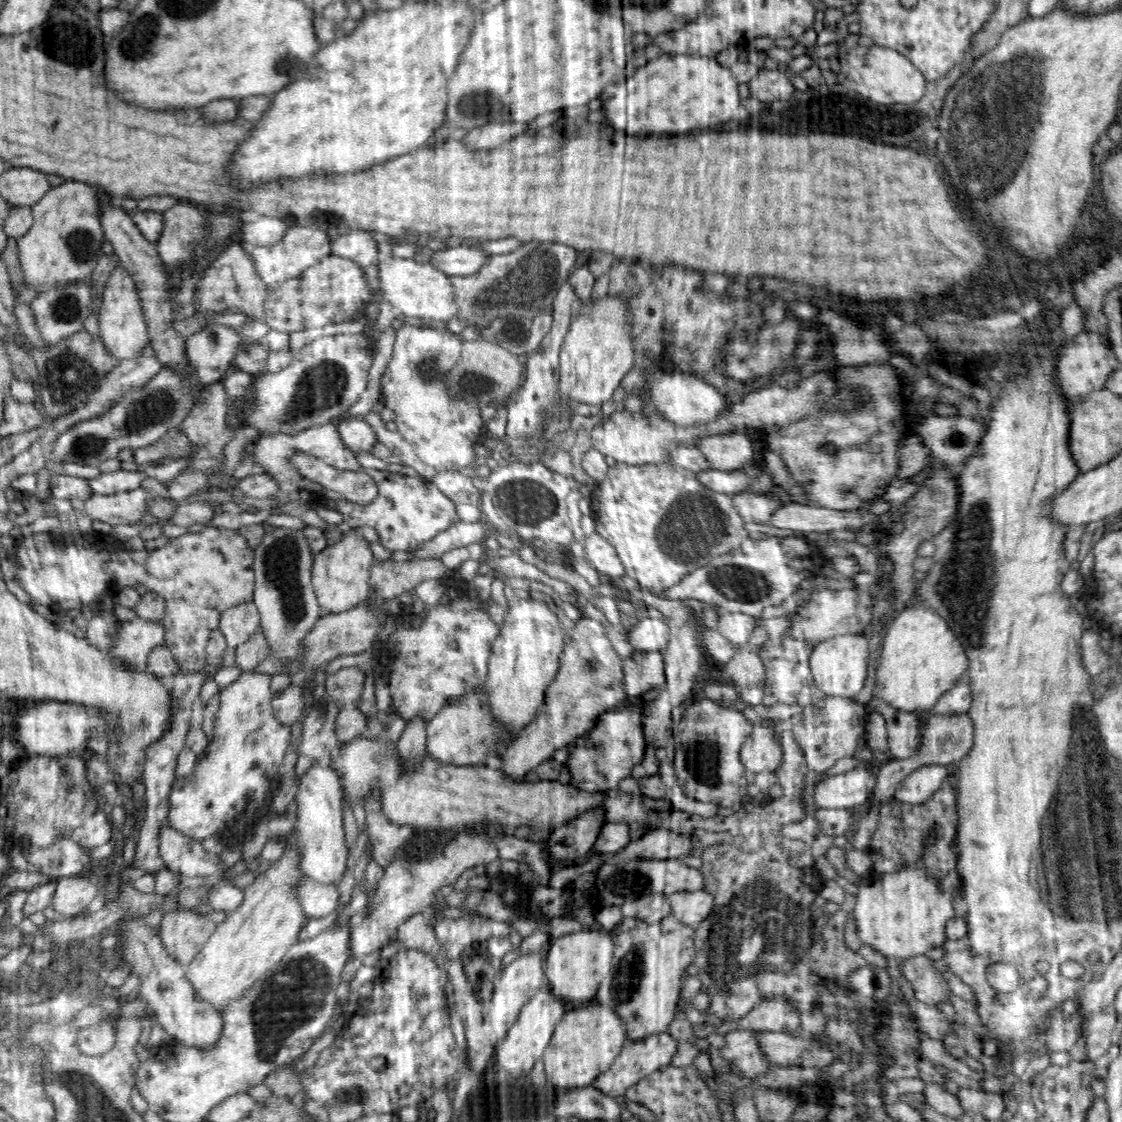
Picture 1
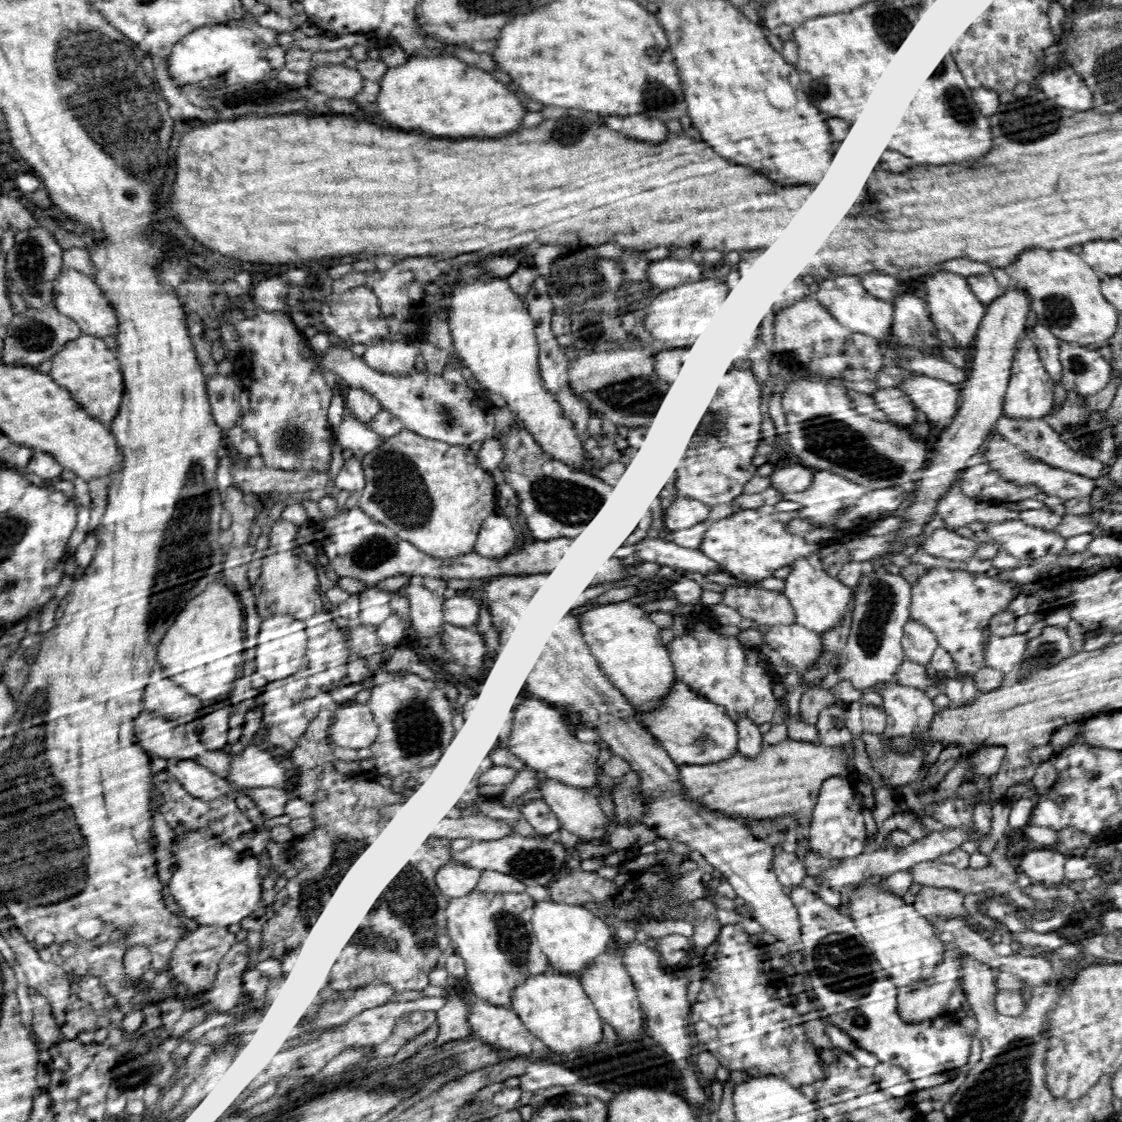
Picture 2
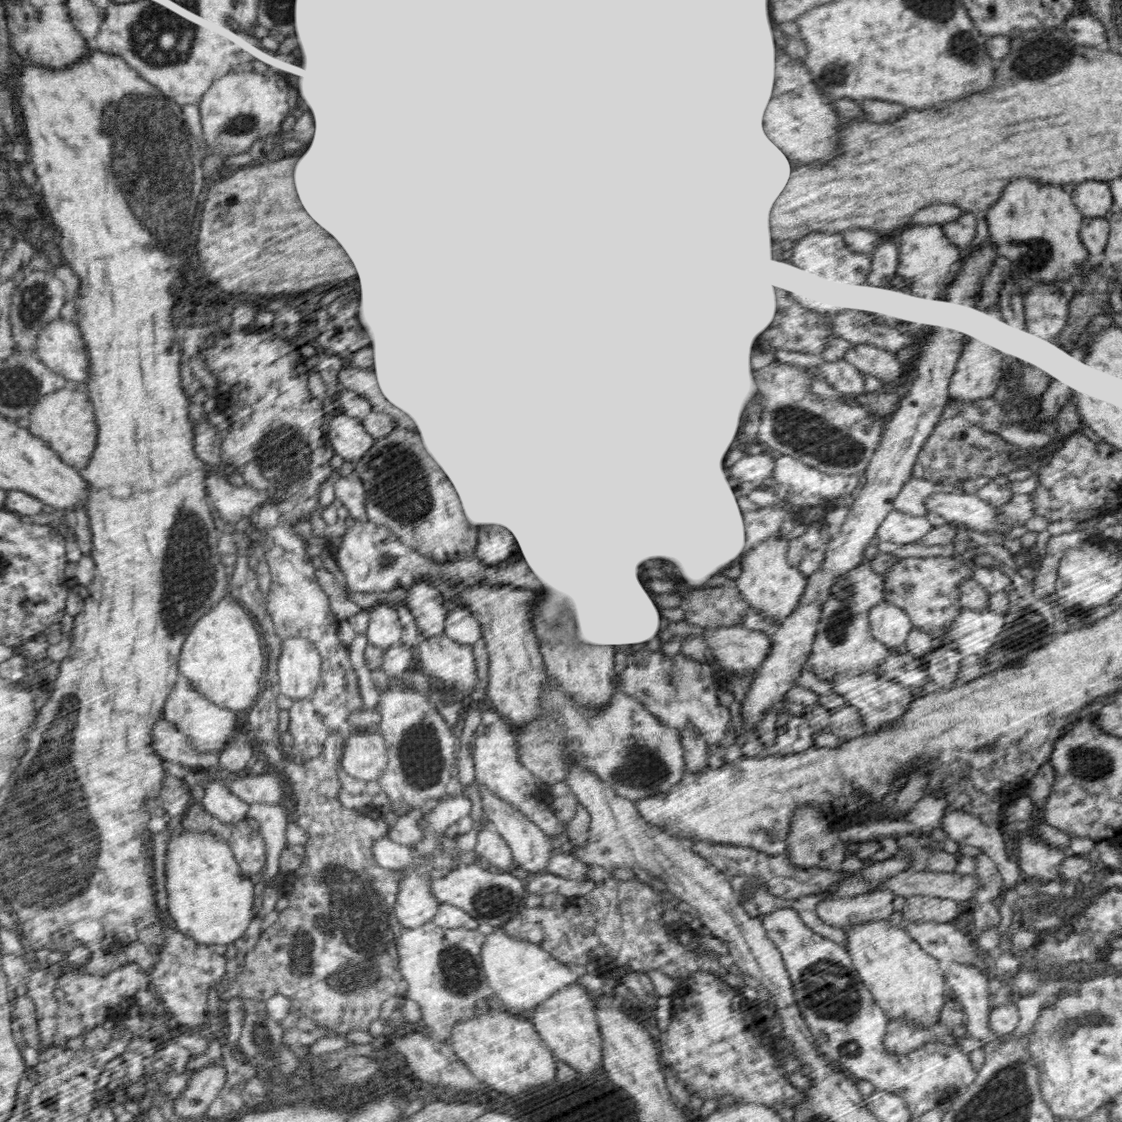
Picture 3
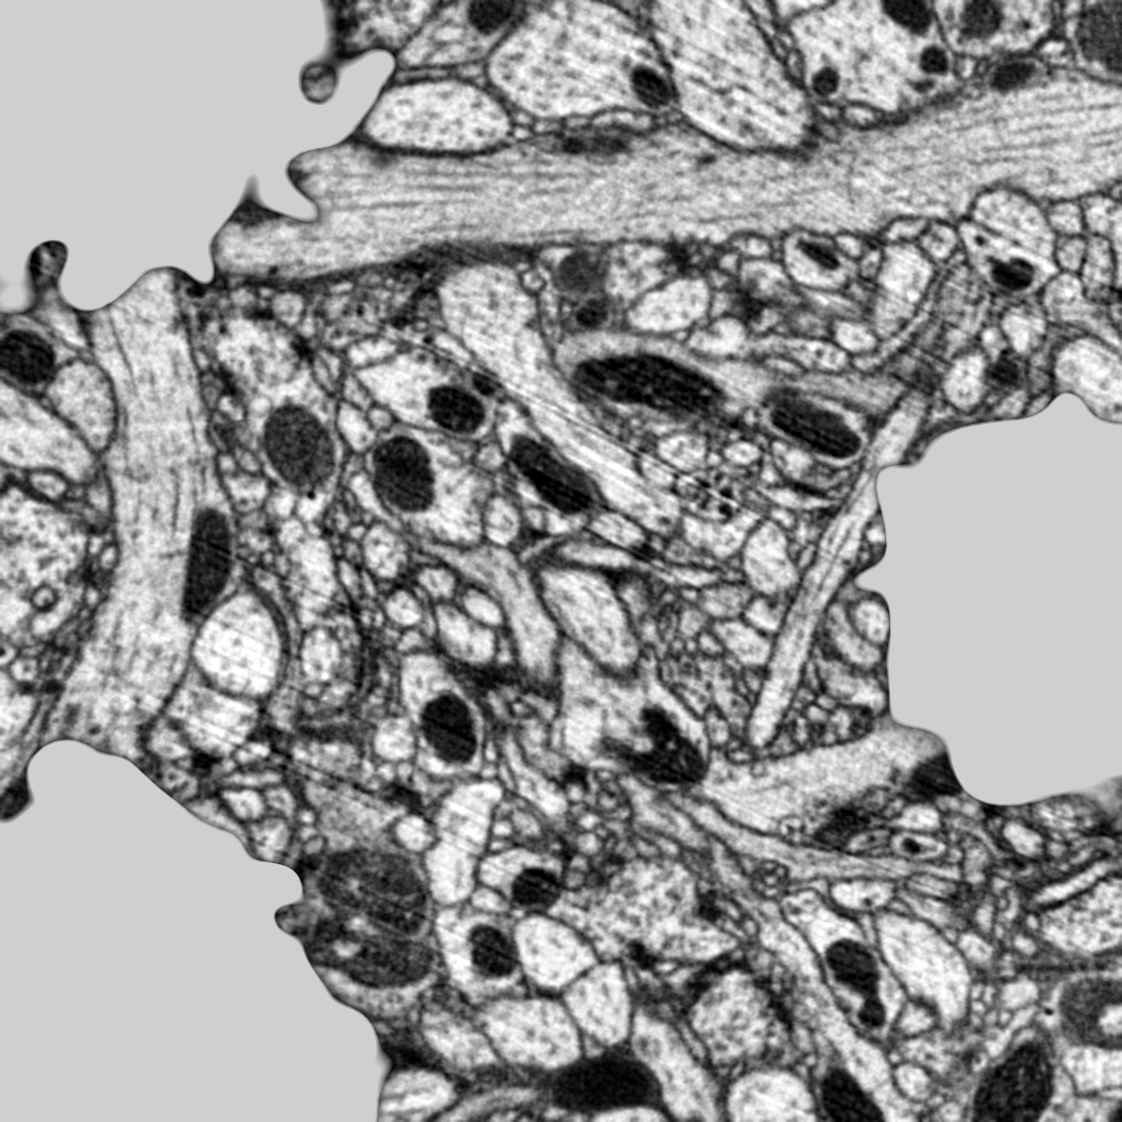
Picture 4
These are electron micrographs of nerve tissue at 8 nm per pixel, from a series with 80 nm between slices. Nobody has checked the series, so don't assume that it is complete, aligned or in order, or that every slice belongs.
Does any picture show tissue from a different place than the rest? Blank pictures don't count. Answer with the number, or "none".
none

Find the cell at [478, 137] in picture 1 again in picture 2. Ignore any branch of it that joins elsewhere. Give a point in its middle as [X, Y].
[638, 127]

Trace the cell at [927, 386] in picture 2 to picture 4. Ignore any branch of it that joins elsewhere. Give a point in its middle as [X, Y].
[853, 335]

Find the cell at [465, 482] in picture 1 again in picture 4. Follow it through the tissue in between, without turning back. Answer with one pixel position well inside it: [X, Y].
[652, 467]

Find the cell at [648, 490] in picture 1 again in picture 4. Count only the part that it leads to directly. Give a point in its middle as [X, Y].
[431, 483]

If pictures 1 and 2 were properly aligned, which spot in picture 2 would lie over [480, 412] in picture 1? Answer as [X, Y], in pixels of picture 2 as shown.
[623, 424]

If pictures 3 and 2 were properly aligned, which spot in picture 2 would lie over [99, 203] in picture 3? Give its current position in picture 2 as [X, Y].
[70, 148]

